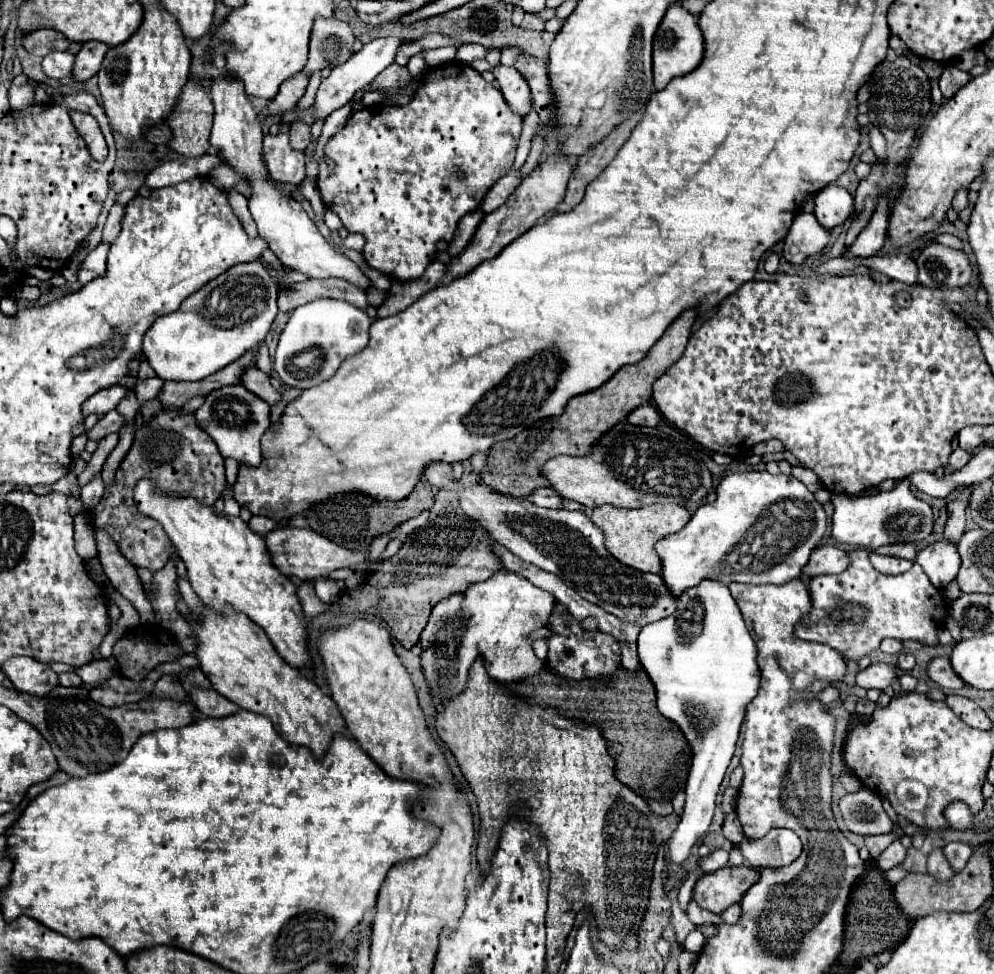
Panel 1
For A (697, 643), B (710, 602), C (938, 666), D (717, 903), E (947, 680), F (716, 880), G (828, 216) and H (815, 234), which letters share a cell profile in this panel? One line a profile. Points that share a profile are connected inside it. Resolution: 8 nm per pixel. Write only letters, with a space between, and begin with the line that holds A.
A B
C E
D F
G
H

